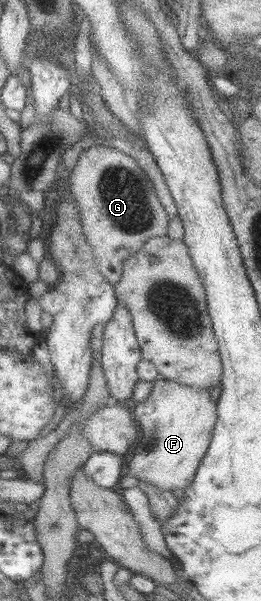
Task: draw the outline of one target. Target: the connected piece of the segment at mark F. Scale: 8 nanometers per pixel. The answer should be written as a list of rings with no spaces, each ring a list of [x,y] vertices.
[[[162,376],[155,379],[150,394],[132,408],[133,417],[140,424],[140,434],[130,460],[130,475],[171,493],[176,489],[186,490],[210,447],[217,408],[208,389],[186,386]]]

